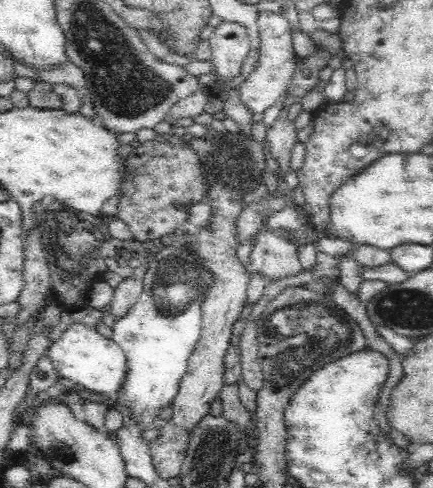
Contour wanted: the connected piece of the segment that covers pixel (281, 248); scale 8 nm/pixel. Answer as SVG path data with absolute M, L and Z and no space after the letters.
M262 231L250 254L250 274L256 272L268 280L268 285L280 278L306 272L306 269L300 263L297 248L278 237L274 231Z

